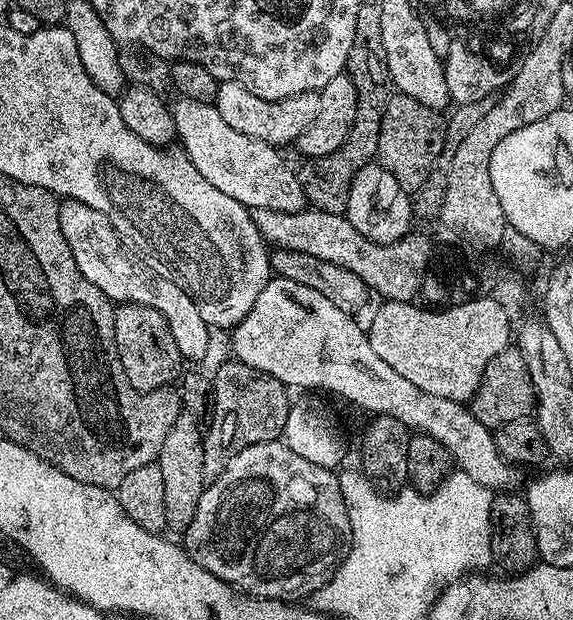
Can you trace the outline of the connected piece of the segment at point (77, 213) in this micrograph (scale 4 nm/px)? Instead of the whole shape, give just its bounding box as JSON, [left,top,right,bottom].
[58,198,211,359]

